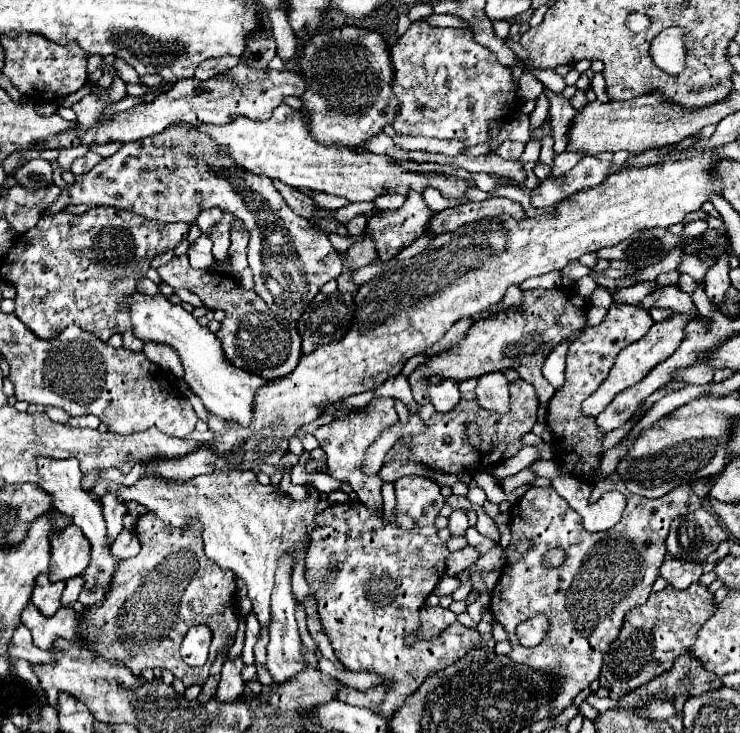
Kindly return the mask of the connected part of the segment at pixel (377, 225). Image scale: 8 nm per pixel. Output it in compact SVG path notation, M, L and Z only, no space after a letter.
M411 191L405 205L397 211L383 211L379 217L373 217L367 221L367 231L375 237L375 247L377 247L377 253L379 253L379 259L381 261L389 261L393 257L399 255L401 249L409 247L423 231L425 231L425 225L427 221L431 219L433 211L423 203L423 197L417 193L417 191Z

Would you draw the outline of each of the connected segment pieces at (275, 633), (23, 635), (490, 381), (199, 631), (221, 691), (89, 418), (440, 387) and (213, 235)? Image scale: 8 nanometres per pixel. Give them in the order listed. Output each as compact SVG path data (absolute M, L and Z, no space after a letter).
M283 555L279 559L277 565L277 579L275 579L275 589L271 593L271 625L269 625L269 647L267 647L267 671L271 673L273 681L277 685L293 679L297 673L301 673L307 667L305 655L303 655L303 643L299 637L299 627L297 627L297 619L295 619L295 601L293 601L293 593L291 593L291 559L289 555Z
M19 625L17 631L13 633L11 645L9 645L9 655L13 659L27 659L31 665L43 665L43 663L53 663L53 653L51 651L41 651L35 643L33 637L29 635L29 629Z
M497 371L497 373L487 373L479 377L481 387L477 387L477 401L483 403L487 411L494 411L504 415L509 411L509 381L507 377Z
M205 625L195 627L195 631L189 631L181 643L181 657L187 665L199 667L207 661L207 651L211 643L211 629Z
M241 657L237 659L227 659L223 663L223 669L221 669L221 683L219 683L219 689L217 689L217 699L219 701L235 701L243 689L245 689L245 681L241 677L241 669L243 669L243 661Z
M85 415L85 417L73 417L71 421L69 421L69 425L73 425L73 427L89 427L89 429L97 429L99 427L99 419L97 417L93 417L93 415Z
M443 379L443 381L439 381L436 385L432 383L429 383L428 385L431 403L435 405L435 409L437 409L439 413L451 411L451 409L443 409L443 407L458 404L461 399L460 391L458 389L459 384L451 380L452 379Z
M213 207L213 209L201 211L195 223L201 229L201 233L213 241L213 257L227 259L229 231L231 231L233 215L227 211L221 211L219 207Z

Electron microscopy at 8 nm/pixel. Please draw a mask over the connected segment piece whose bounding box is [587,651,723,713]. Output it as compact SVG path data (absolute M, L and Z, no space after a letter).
M685 651L685 653L681 653L681 655L673 661L673 667L671 667L669 671L657 675L655 679L651 679L649 683L641 685L637 691L633 691L633 693L621 697L619 701L613 701L613 699L601 699L601 697L597 697L597 695L589 695L589 697L587 697L587 703L593 705L599 713L603 713L603 711L609 711L609 709L635 707L635 705L643 703L645 699L649 699L649 697L659 697L659 699L665 699L665 701L675 701L675 697L679 697L679 695L685 695L685 697L689 699L689 697L703 695L703 693L707 693L707 691L721 689L721 687L723 687L721 679L719 679L717 675L713 675L711 671L707 671L705 665L703 665L695 655L689 655L689 651Z

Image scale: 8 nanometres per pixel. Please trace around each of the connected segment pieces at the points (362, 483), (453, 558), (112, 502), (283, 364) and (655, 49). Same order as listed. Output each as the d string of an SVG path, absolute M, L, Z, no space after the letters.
M375 397L361 415L355 417L347 417L347 419L335 419L329 425L319 427L313 435L319 441L321 449L327 453L327 465L329 465L329 475L337 481L349 483L351 489L355 491L355 495L359 497L361 503L365 503L367 507L373 509L381 509L383 501L381 501L381 477L379 475L367 475L361 467L365 463L365 455L369 445L393 423L397 423L397 411L393 407L395 399L391 397Z
M470 545L465 546L457 553L451 553L449 561L447 561L447 573L457 575L457 573L461 573L465 569L471 569L477 563L479 556L479 552Z
M107 493L105 497L101 497L101 503L103 503L103 515L106 522L107 537L109 537L109 542L113 543L115 537L117 537L123 529L123 519L128 511L127 506L123 500L111 493Z
M187 255L173 257L157 271L163 283L195 293L205 303L205 307L225 311L225 319L221 323L221 329L217 331L217 339L223 345L225 357L235 367L261 375L263 379L279 379L281 375L289 375L289 371L297 367L297 359L301 357L301 337L297 333L297 327L273 315L273 311L269 311L267 303L255 291L239 287L239 283L227 273L191 269Z
M667 27L653 39L649 55L665 73L679 75L685 69L685 35L681 27Z

